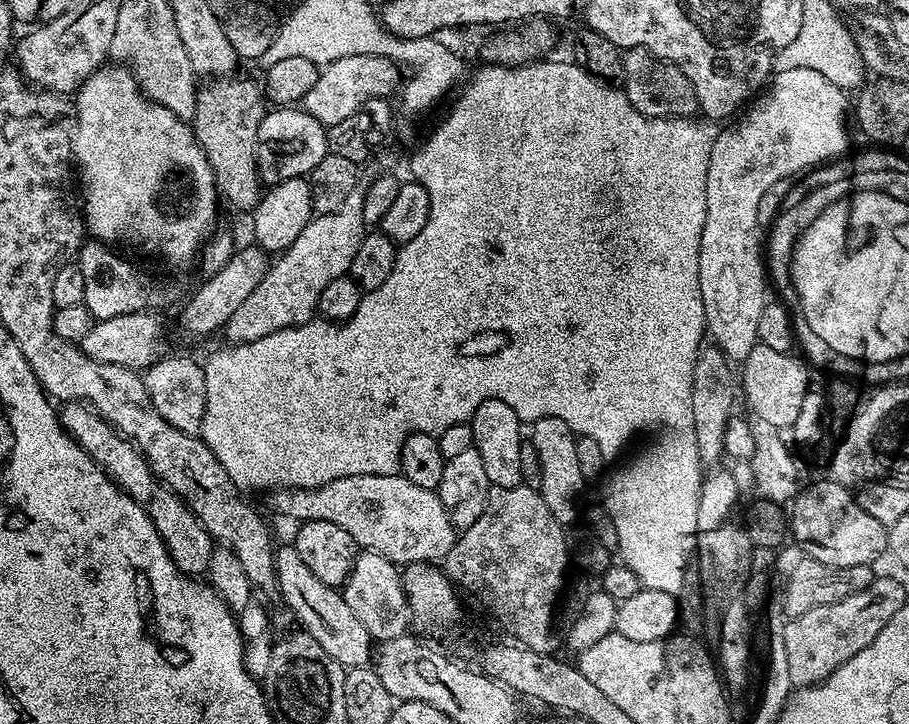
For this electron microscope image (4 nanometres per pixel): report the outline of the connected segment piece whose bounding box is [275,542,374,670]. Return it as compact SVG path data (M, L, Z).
M288 542L281 548L279 545L275 553L278 596L284 599L281 601L292 611L296 623L346 670L365 667L373 659L374 641L366 626L354 618L354 610L346 606L343 591L326 586L326 582L318 582L318 578L310 574L306 562L302 562L295 543Z

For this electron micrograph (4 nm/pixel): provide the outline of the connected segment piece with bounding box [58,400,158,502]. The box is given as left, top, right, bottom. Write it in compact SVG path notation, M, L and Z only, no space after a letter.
M83 400L67 401L59 409L58 415L61 426L80 443L82 450L86 450L86 454L90 454L90 458L107 474L109 480L115 482L126 495L138 501L151 500L152 495L156 493L158 481L153 476L152 468L146 462L146 458L131 440L124 439Z

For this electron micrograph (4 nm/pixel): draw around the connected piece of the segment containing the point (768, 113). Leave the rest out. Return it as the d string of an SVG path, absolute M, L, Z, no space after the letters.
M813 68L782 70L781 72L776 72L775 75L771 77L770 83L751 101L747 111L735 122L732 122L737 122L737 124L729 123L727 126L724 126L729 126L729 128L721 127L719 131L717 131L716 141L710 150L710 162L706 170L706 226L702 230L702 246L698 250L698 282L702 286L703 309L706 310L707 322L705 327L711 339L713 336L713 343L723 350L724 355L728 357L729 361L738 364L743 363L746 356L750 354L750 350L757 344L759 317L762 315L762 310L768 303L768 297L765 295L767 292L770 292L770 284L766 279L764 244L762 243L762 229L759 226L759 220L762 217L760 203L763 202L764 195L766 195L775 184L780 184L783 180L788 179L788 181L791 181L793 178L799 177L801 174L807 173L809 170L825 162L831 162L843 157L845 153L849 151L848 124L850 128L850 100L847 100L844 96L847 96L845 89L834 86L834 82L830 82L830 78L822 78L822 74L818 70L814 70Z

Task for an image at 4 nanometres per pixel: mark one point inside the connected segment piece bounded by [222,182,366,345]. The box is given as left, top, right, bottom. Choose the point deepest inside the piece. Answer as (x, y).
(288, 296)

